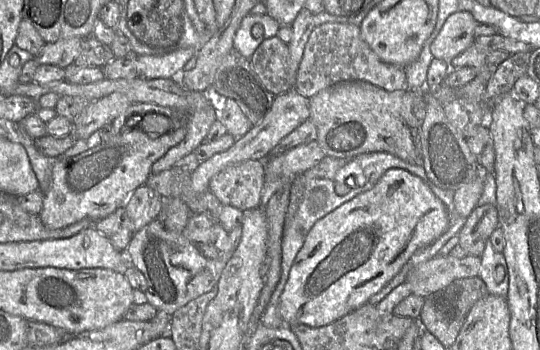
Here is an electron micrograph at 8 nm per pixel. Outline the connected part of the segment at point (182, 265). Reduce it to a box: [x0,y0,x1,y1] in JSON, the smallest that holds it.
[125,219,238,315]

